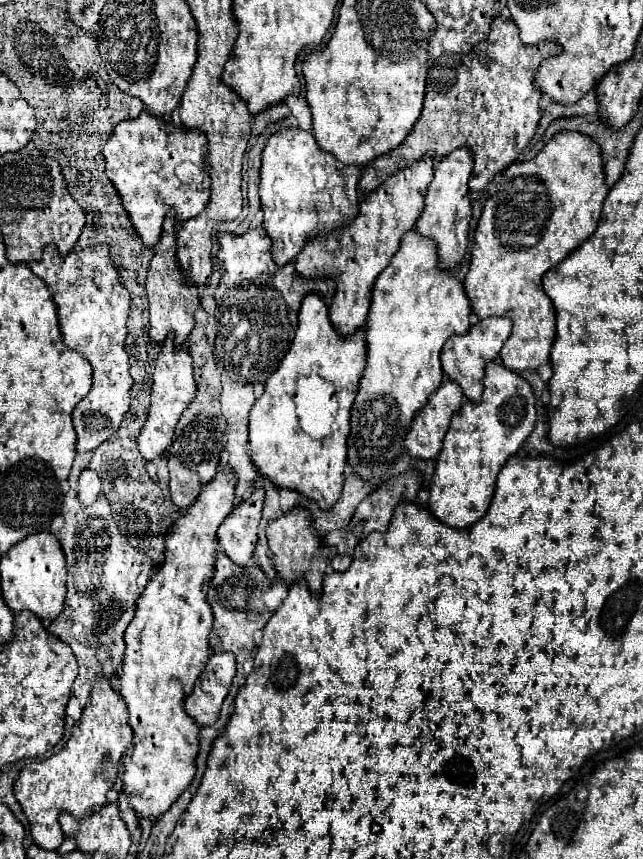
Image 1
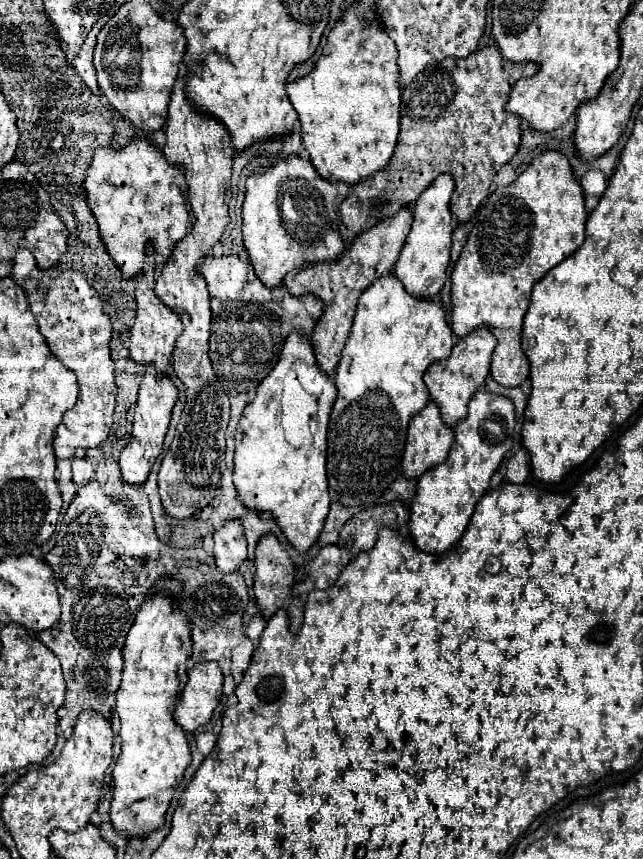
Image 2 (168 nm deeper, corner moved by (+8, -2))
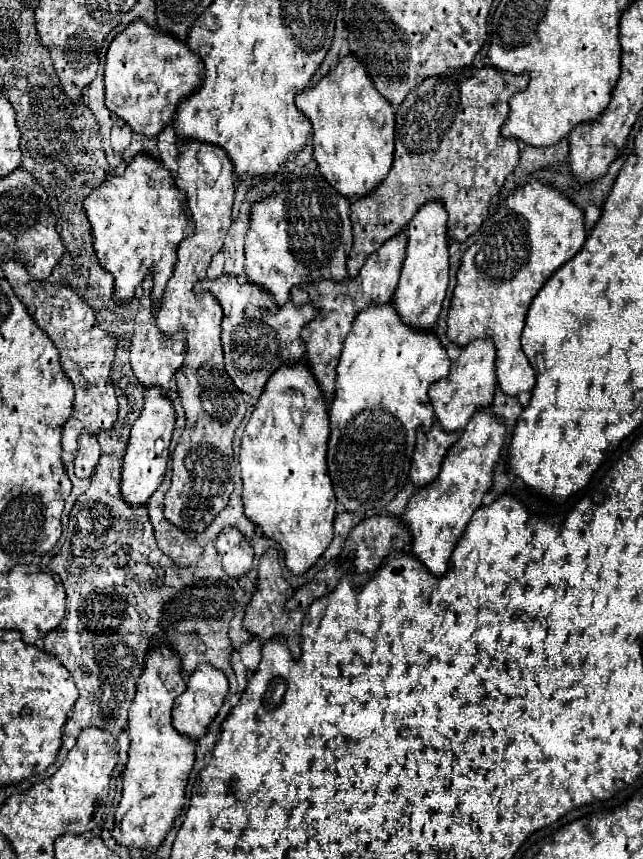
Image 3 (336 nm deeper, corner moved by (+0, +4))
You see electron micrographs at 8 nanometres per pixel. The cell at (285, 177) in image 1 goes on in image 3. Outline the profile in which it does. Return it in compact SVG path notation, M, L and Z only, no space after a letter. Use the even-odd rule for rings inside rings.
M295 168L281 184L281 192L257 202L251 208L251 226L245 238L247 282L273 294L275 306L289 300L289 292L299 284L319 280L343 282L347 278L345 260L351 250L349 200L337 194L315 168Z

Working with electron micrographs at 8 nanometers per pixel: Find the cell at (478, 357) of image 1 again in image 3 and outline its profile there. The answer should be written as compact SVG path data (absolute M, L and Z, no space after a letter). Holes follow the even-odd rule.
M473 340L461 350L461 356L455 360L449 376L431 386L429 398L431 398L433 410L435 410L435 420L447 432L463 430L477 410L491 406L493 394L495 394L495 388L497 388L493 366L495 366L495 346L493 346L493 342L491 340Z

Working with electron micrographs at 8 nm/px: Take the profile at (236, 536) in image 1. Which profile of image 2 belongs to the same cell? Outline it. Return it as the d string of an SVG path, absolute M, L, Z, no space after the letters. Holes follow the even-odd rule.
M227 520L213 532L215 564L221 572L235 572L247 558L247 540L243 540L243 526L239 520Z

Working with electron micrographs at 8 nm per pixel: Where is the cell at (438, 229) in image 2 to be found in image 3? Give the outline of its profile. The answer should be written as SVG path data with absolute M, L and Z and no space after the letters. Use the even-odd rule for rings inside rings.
M427 202L409 222L407 250L401 268L401 278L393 294L393 306L403 324L427 332L435 326L441 304L449 286L449 240L447 240L447 212L441 202Z

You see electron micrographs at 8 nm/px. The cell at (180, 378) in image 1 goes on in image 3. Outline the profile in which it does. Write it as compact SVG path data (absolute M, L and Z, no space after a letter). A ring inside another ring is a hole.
M157 388L147 390L143 412L131 428L131 438L123 456L123 472L121 472L119 490L123 494L123 500L129 506L145 506L151 494L163 482L167 462L169 462L169 442L171 442L173 426L175 426L175 410L171 406L171 400Z

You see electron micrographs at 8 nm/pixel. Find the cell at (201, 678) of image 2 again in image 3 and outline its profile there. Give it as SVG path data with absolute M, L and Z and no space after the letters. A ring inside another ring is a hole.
M199 664L195 668L195 672L189 676L185 692L175 700L175 706L173 706L173 726L175 726L175 730L179 734L187 736L187 738L193 738L193 740L205 736L207 726L215 720L219 708L223 706L227 690L229 690L229 682L223 676L223 672L219 672L217 668L213 668L209 664Z

